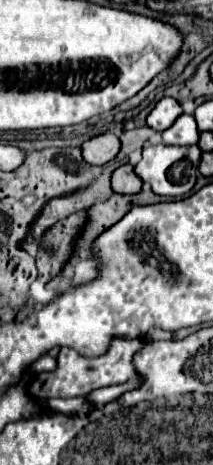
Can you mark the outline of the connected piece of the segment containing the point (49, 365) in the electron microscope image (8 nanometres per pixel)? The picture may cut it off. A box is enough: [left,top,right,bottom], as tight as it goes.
[31,354,57,373]

